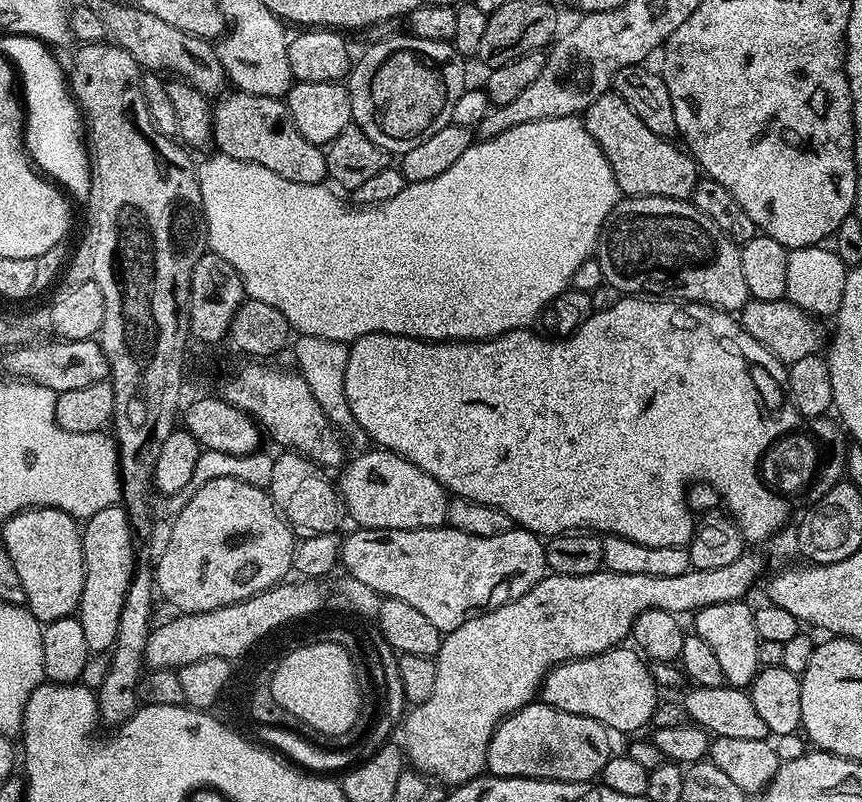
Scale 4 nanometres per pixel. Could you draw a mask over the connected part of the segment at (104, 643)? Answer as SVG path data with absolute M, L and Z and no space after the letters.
M113 506L98 510L83 525L84 538L84 585L78 615L82 622L82 631L86 637L89 653L107 653L116 643L118 618L122 614L122 602L126 602L126 590L136 571L138 557L132 545L134 533L132 521L123 507Z

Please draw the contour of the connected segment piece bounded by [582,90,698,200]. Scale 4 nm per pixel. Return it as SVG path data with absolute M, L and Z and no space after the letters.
M609 90L603 96L598 97L582 113L582 119L586 130L594 138L594 142L598 142L602 154L606 154L606 158L614 170L616 185L620 187L624 196L661 196L662 198L674 198L675 200L688 200L691 197L692 192L696 189L698 179L696 161L683 147L672 148L674 144L671 139L664 139L658 134L654 134L642 118L615 91Z

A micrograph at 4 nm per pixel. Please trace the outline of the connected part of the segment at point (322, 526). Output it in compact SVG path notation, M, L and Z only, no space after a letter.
M291 450L279 453L272 462L271 482L268 485L268 493L274 505L285 523L290 525L299 539L314 537L323 533L335 533L339 531L340 524L346 520L346 509L344 501L340 499L337 487L324 476L325 472L315 461L301 456L301 454Z

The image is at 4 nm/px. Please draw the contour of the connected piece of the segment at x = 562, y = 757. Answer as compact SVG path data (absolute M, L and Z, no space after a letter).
M533 702L512 712L497 725L490 738L486 768L491 775L506 778L592 782L614 755L611 738L608 727L594 718L566 714L543 702Z

